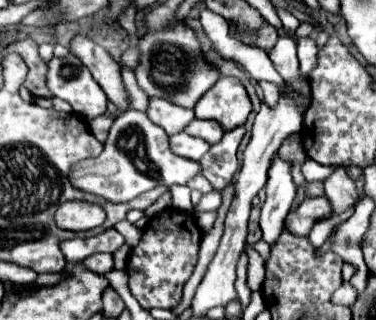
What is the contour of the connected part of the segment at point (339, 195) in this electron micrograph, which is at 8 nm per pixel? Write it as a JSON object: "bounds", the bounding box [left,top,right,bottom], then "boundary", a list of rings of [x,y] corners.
{"bounds":[325,166,359,214],"boundary":[[[341,166],[325,180],[325,196],[331,200],[333,214],[343,214],[345,210],[355,208],[359,202],[355,182],[349,180],[349,176]]]}

